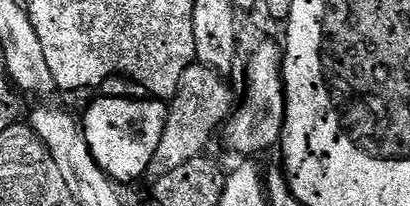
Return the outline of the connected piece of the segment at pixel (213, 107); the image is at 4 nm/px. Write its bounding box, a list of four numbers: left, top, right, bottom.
[149,63,236,178]

